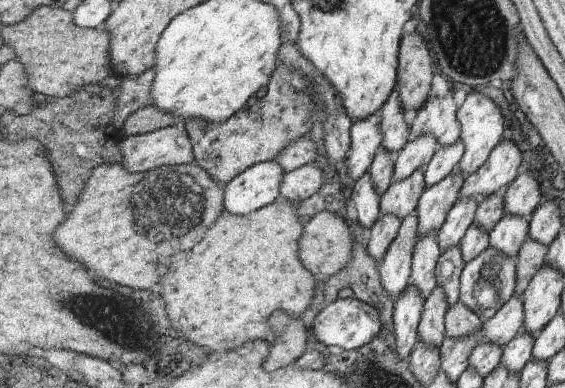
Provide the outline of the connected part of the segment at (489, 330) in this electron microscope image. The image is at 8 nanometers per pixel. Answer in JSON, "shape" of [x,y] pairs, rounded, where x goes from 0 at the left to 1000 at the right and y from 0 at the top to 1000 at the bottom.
{"shape":[[[924,758],[906,760],[871,820],[857,827],[853,884],[867,881],[890,894],[913,866],[924,830],[927,830],[927,768]]]}

